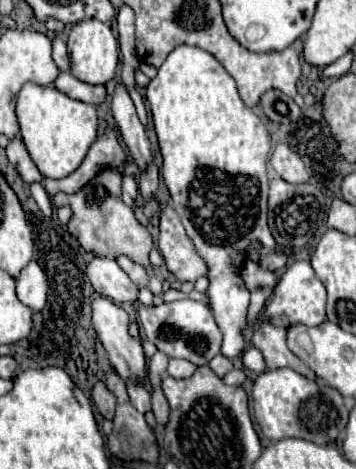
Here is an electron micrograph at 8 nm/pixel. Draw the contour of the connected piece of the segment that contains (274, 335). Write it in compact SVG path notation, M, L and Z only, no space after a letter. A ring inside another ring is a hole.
M262 322L252 338L254 346L264 354L264 360L270 370L274 368L292 368L294 372L306 376L308 380L320 382L320 378L286 346L286 330L276 328L268 322Z

